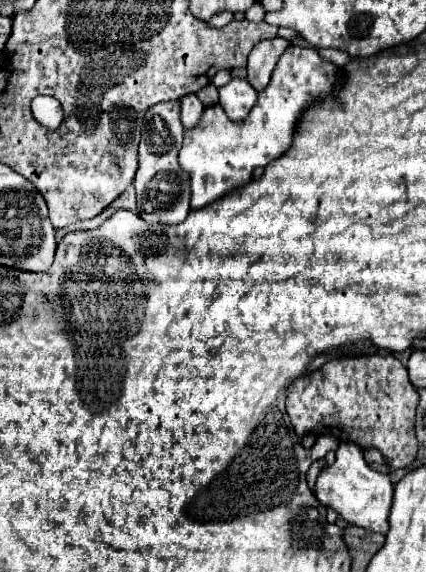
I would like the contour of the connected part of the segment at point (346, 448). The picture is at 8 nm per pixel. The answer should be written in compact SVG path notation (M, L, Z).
M342 442L338 446L334 464L320 470L314 486L314 496L320 500L320 504L334 508L348 524L356 524L368 532L388 532L388 514L392 506L394 486L388 474L372 470L366 464L362 448L354 446L352 442Z

